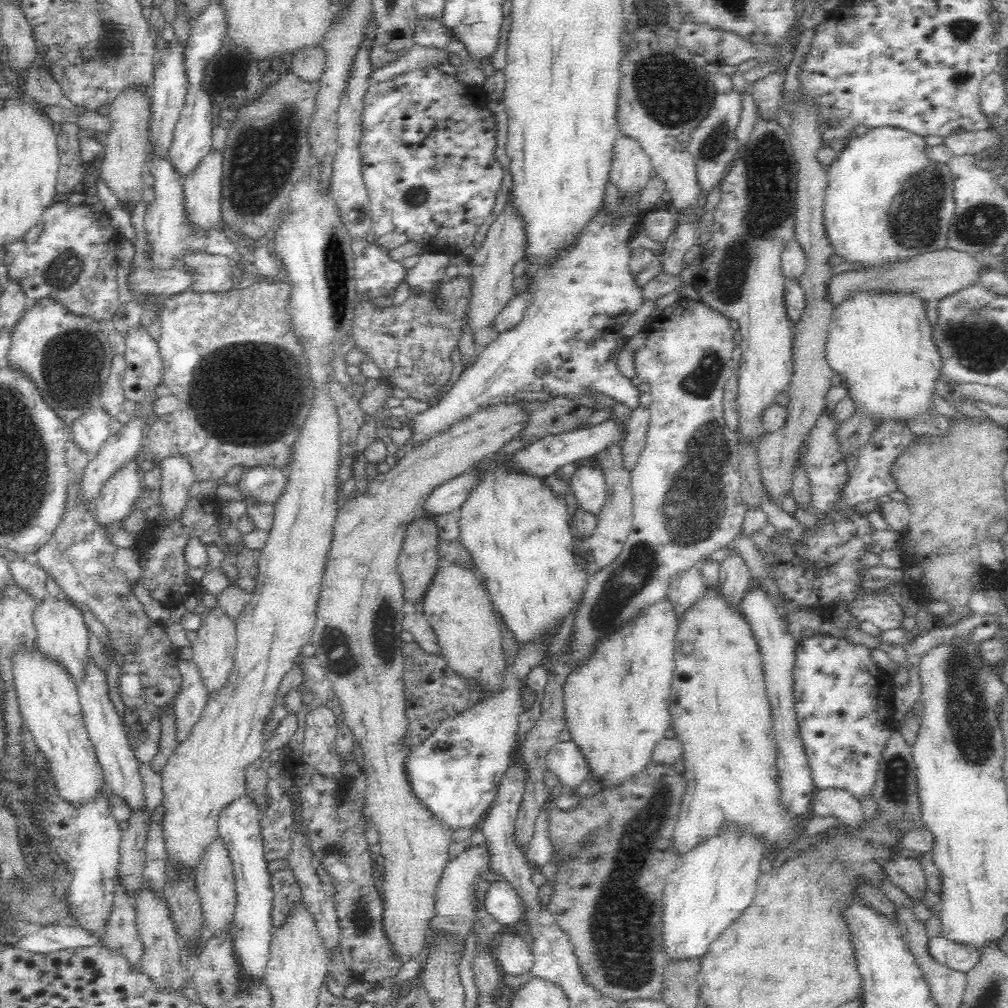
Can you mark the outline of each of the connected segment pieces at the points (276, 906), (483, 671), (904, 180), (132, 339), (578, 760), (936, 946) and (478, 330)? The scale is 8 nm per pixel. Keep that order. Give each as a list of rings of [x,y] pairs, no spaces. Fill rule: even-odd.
[[[276,870],[270,875],[270,890],[272,891],[272,908],[270,913],[271,924],[274,927],[280,926],[285,921],[286,915],[299,896],[299,890],[287,877],[287,871]]]
[[[454,564],[438,568],[421,612],[436,631],[448,665],[468,678],[478,677],[490,694],[499,686],[506,660],[501,647],[502,626],[496,621],[493,603],[485,593],[487,589],[480,586],[479,576],[479,572]]]
[[[894,126],[868,128],[861,136],[850,134],[846,138],[834,162],[826,166],[829,186],[824,226],[836,255],[859,266],[875,267],[947,246],[949,224],[956,212],[954,180],[950,178],[950,186],[938,186],[944,180],[942,163],[933,162],[926,155],[926,148],[924,136]]]
[[[138,322],[123,338],[127,364],[123,373],[125,398],[136,402],[160,380],[163,360],[156,338]]]
[[[572,739],[567,742],[556,741],[546,753],[545,764],[565,788],[576,789],[592,772],[580,745]]]
[[[946,937],[930,938],[928,953],[949,969],[958,972],[972,970],[981,958],[983,949],[970,943],[960,943]]]
[[[514,188],[506,194],[506,206],[496,216],[490,228],[486,231],[482,245],[471,256],[471,296],[469,300],[469,312],[467,324],[474,335],[474,342],[479,346],[486,346],[489,342],[498,338],[498,334],[490,328],[490,321],[502,310],[513,296],[512,283],[515,277],[512,267],[525,259],[528,248],[528,235],[526,235],[526,219],[518,207],[514,205]]]

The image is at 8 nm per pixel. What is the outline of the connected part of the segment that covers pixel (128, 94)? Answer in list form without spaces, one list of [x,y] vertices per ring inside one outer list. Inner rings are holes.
[[[143,82],[131,83],[126,86],[118,98],[114,98],[108,109],[107,117],[110,128],[106,133],[108,139],[104,145],[102,163],[100,166],[100,179],[118,197],[118,201],[132,200],[136,206],[142,199],[144,182],[141,172],[145,166],[145,154],[150,147],[152,100],[150,87]]]

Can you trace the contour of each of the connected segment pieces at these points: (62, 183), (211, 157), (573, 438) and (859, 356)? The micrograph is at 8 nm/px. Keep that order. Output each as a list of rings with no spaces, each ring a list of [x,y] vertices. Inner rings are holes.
[[[60,122],[58,126],[60,126],[60,132],[57,134],[60,164],[56,191],[58,198],[66,198],[81,184],[86,165],[81,162],[78,153],[81,126],[75,122]]]
[[[212,147],[185,176],[186,209],[198,227],[222,225],[222,160],[224,153]]]
[[[606,420],[594,426],[578,428],[576,430],[564,431],[563,433],[550,433],[542,438],[530,442],[523,449],[513,453],[512,462],[530,474],[548,476],[555,473],[561,466],[596,454],[602,447],[612,441],[622,441],[619,430],[611,420]]]
[[[856,289],[834,307],[826,342],[826,360],[834,374],[842,378],[841,385],[847,388],[855,407],[880,415],[882,420],[929,420],[937,426],[938,421],[929,418],[929,410],[933,408],[932,393],[942,364],[933,334],[934,324],[928,321],[926,300],[920,295],[910,291]]]

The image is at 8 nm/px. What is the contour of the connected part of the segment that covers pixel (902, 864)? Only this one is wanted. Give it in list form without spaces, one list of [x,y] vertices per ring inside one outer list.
[[[896,858],[896,860],[888,862],[886,873],[894,886],[900,887],[914,900],[926,898],[929,888],[925,879],[924,867],[916,858]]]

